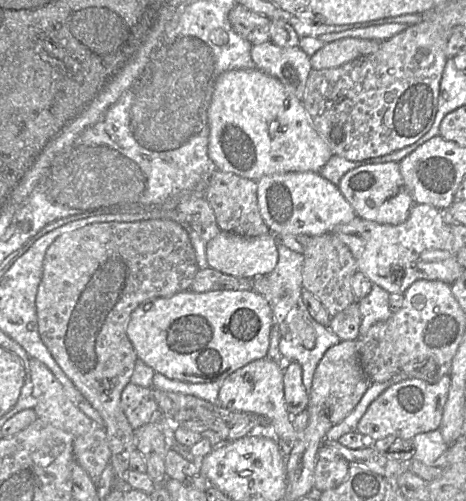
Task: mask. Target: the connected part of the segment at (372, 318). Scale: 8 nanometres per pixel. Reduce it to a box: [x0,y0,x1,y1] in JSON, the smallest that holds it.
[357,284,390,336]

